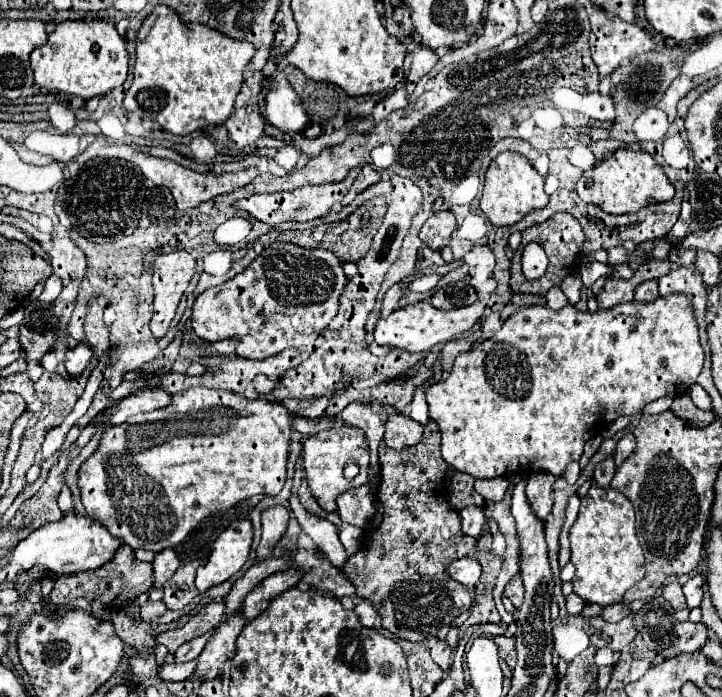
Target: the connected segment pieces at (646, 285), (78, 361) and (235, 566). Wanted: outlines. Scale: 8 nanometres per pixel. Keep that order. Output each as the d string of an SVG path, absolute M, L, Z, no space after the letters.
M647 280L635 288L635 300L639 300L639 302L651 302L655 298L659 298L657 280Z
M79 342L77 346L73 346L71 350L67 350L65 354L65 368L69 374L81 374L93 360L93 352L89 348L89 344Z
M235 520L227 530L223 530L213 544L209 562L197 570L195 584L199 592L205 592L237 574L249 558L251 542L253 526L249 520Z

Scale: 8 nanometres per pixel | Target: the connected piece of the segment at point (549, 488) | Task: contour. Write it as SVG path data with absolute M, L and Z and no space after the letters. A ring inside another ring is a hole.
M535 472L527 482L527 498L539 520L545 520L553 506L553 482L555 476L549 472Z

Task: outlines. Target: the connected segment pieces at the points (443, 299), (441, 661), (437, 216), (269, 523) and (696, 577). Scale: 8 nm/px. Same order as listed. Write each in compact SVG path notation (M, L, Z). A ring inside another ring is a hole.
M455 282L455 284L447 284L443 288L439 288L433 296L431 296L431 304L439 310L455 310L455 308L463 308L469 306L477 300L477 292L473 290L473 286L465 284L465 282Z
M439 640L433 648L431 648L431 658L437 666L441 666L441 670L449 670L451 668L451 648L447 646L447 642Z
M435 212L419 230L419 238L423 240L425 246L431 250L441 250L449 244L451 234L455 230L455 216L447 212Z
M279 504L271 506L263 512L261 522L263 522L263 536L261 536L261 542L259 542L259 548L257 548L257 560L259 562L271 558L273 548L277 546L277 542L287 532L289 510L285 506L279 506Z
M693 574L683 584L683 592L685 592L685 598L687 598L687 606L689 608L701 606L701 600L703 600L703 576L701 574Z

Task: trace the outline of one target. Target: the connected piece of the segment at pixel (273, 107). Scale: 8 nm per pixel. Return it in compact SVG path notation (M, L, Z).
M281 72L275 74L273 86L267 94L265 114L267 120L283 132L303 132L307 128L307 114L303 108L303 100L289 86L287 78L281 76Z

